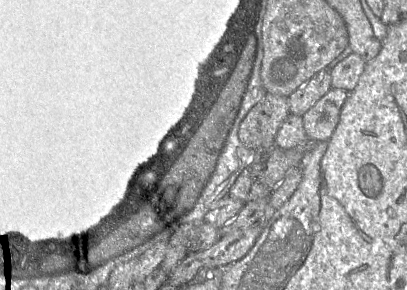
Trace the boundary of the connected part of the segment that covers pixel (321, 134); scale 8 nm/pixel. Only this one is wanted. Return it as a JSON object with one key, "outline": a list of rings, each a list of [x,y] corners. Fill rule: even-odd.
{"outline":[[[332,88],[302,115],[308,141],[328,141],[332,137],[340,119],[341,109],[350,93]]]}

